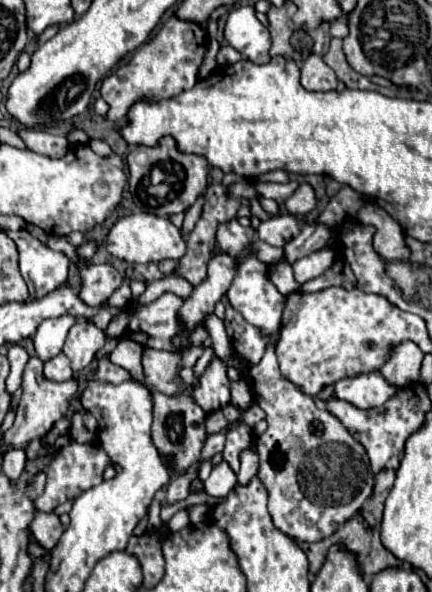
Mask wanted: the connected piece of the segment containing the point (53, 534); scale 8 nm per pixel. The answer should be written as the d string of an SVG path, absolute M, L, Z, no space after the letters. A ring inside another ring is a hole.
M36 512L34 520L32 520L32 536L34 540L44 546L44 550L52 550L52 546L56 546L56 542L60 540L64 526L60 522L60 518L56 514L46 514L46 512Z

